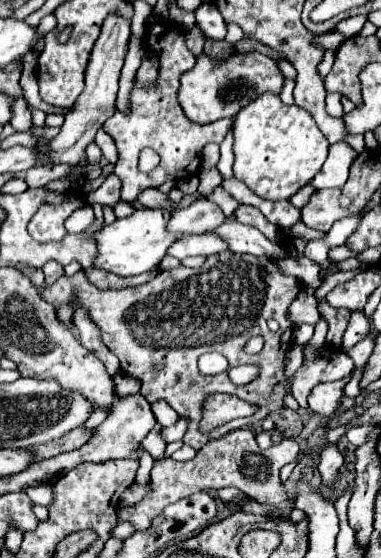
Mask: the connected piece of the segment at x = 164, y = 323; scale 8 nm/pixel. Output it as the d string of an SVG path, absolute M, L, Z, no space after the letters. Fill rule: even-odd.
M222 251L218 255L210 255L198 269L176 267L158 273L144 285L126 289L100 289L88 281L84 271L78 271L72 277L60 277L54 285L42 291L42 297L58 307L58 303L64 301L72 303L72 291L76 291L76 295L82 299L82 305L90 309L94 323L98 323L102 329L104 345L120 359L120 369L142 383L140 393L150 403L156 399L166 399L178 415L186 415L190 419L190 429L182 441L196 451L202 449L210 439L220 439L238 427L262 421L268 413L284 407L282 397L288 389L288 383L282 375L282 361L286 349L292 345L294 329L294 323L288 317L288 307L300 293L300 281L282 273L276 259ZM270 317L278 319L280 323L276 333L266 327L266 319ZM252 337L264 339L262 351L254 355L244 351ZM208 351L222 353L230 367L258 365L258 379L248 385L236 385L226 373L210 377L200 375L196 361ZM212 393L236 395L252 405L258 405L258 411L250 417L224 423L210 433L202 433L202 409L204 401Z

